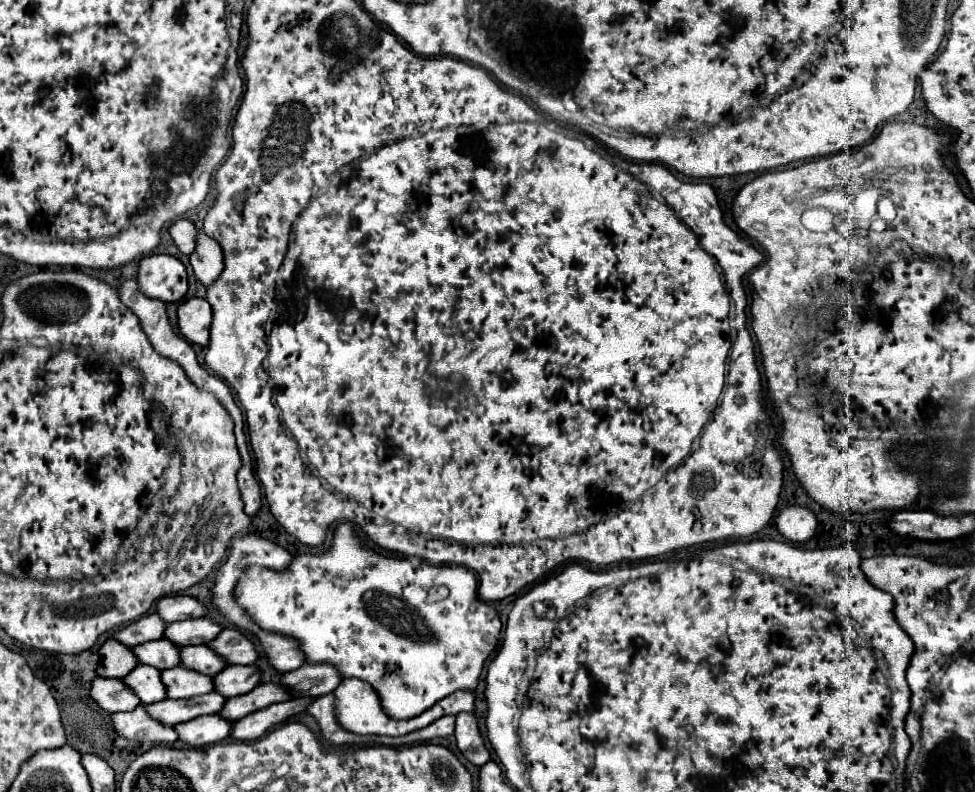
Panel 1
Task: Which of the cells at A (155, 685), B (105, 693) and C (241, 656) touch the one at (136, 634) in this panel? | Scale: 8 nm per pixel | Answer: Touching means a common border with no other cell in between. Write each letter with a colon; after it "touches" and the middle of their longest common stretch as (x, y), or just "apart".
A: apart
B: apart
C: apart

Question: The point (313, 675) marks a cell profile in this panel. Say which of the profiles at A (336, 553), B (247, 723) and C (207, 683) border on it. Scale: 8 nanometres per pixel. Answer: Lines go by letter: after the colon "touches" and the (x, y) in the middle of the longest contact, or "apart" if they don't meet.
A: touches (327, 663)
B: touches (305, 695)
C: apart

